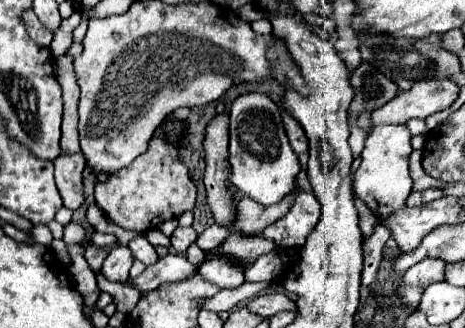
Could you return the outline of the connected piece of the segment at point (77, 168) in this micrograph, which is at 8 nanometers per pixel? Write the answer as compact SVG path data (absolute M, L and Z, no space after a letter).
M60 153L56 159L54 159L54 165L56 165L56 185L58 185L58 191L62 195L62 201L64 201L64 207L68 209L78 209L84 201L84 195L82 195L82 171L86 167L86 161L84 161L84 155L82 153L72 153L72 155L66 155L66 153Z

